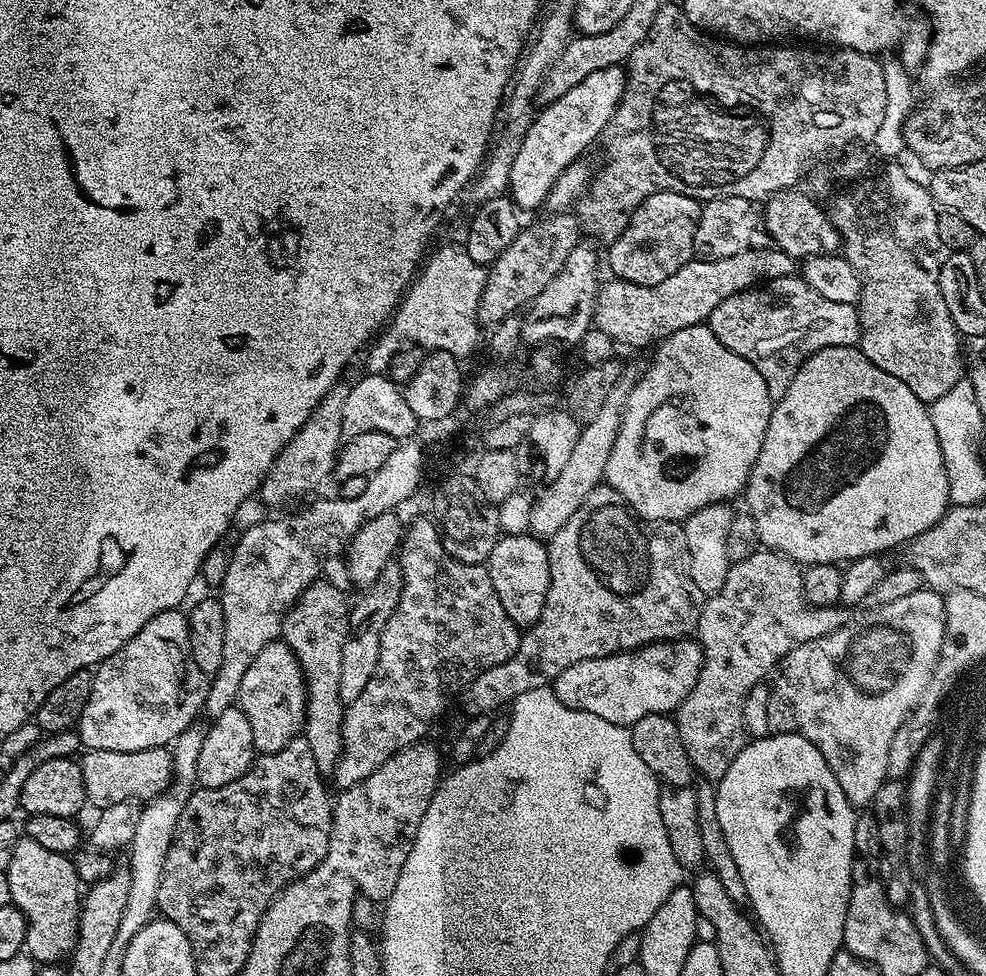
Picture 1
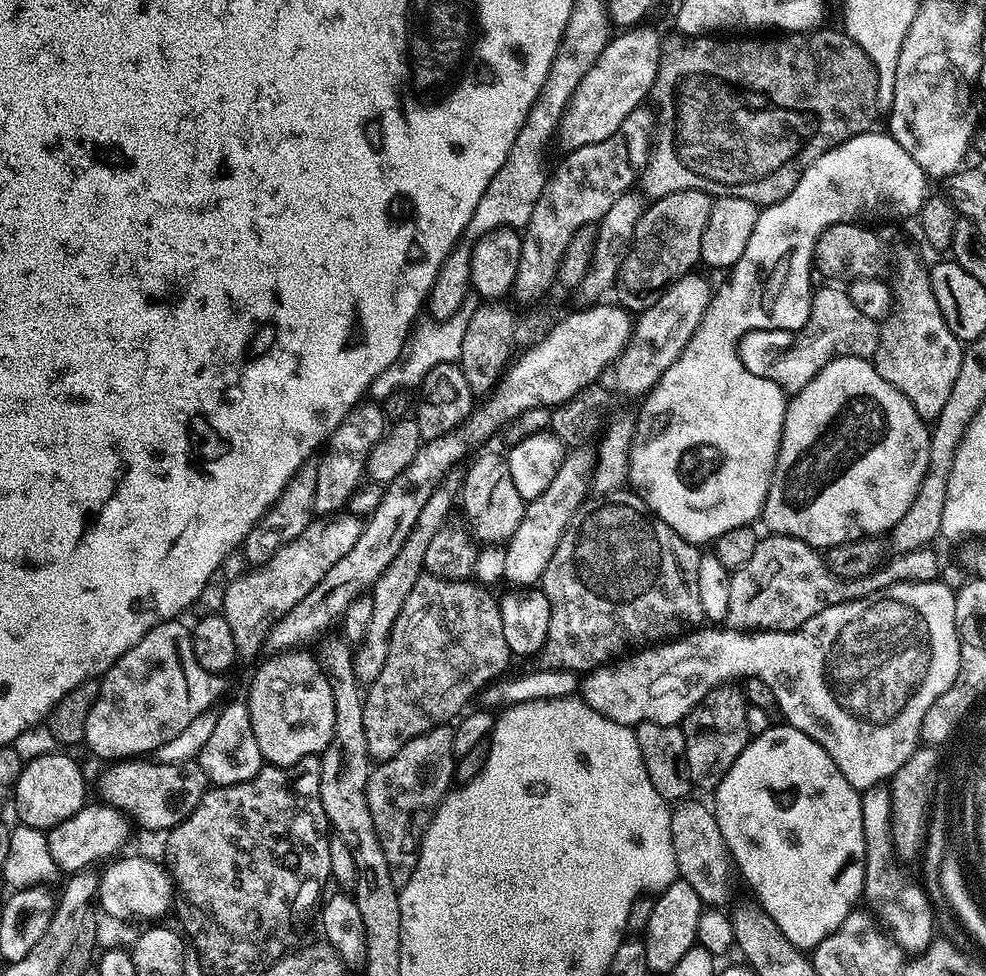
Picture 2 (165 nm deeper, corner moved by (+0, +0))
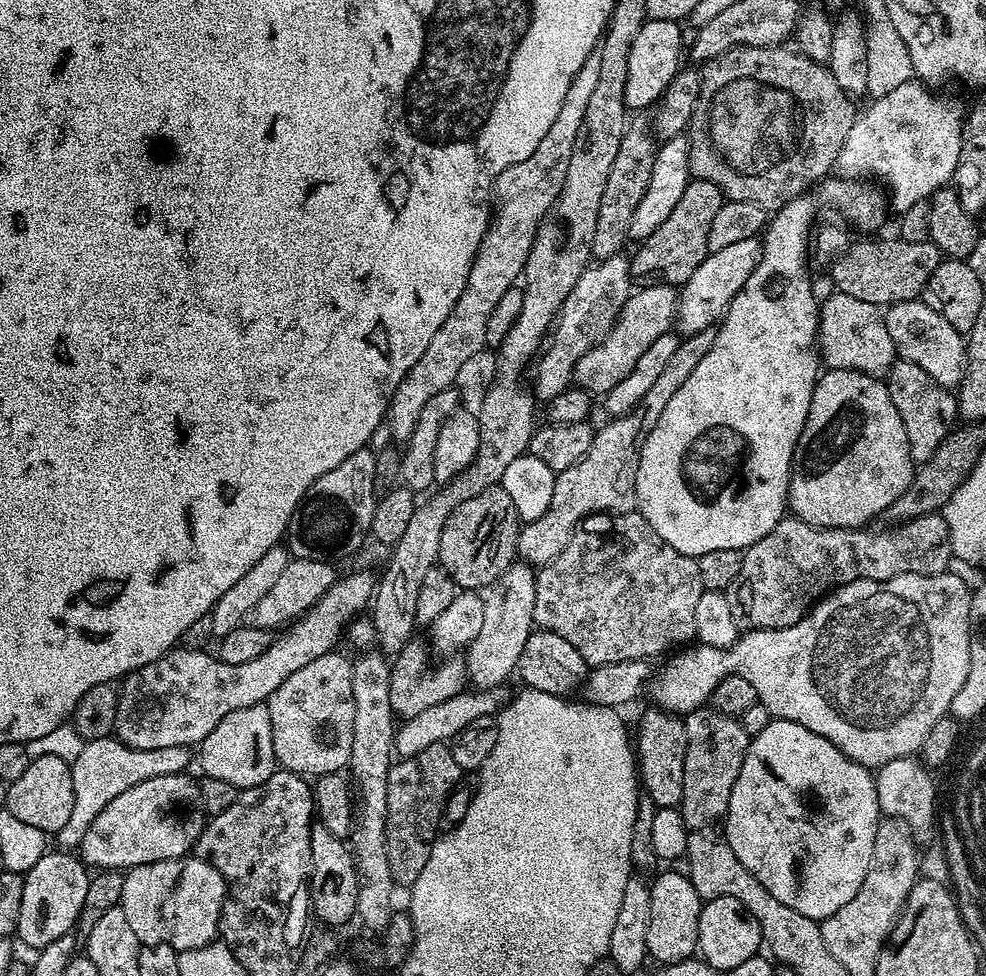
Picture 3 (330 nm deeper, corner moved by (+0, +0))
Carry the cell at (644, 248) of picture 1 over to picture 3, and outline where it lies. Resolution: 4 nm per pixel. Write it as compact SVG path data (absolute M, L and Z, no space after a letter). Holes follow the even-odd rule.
M689 179L686 190L682 190L682 198L674 211L666 217L666 222L650 234L650 238L639 241L636 253L630 256L630 275L640 288L649 288L659 284L682 286L702 266L708 257L708 239L710 238L710 222L714 222L714 214L725 202L725 195L714 182L709 180Z

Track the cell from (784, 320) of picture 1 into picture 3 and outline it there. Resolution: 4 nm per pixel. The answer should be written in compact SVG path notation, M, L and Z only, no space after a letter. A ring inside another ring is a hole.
M833 291L818 308L818 356L828 368L852 368L867 376L887 377L898 359L896 343L886 330L884 312L870 302Z

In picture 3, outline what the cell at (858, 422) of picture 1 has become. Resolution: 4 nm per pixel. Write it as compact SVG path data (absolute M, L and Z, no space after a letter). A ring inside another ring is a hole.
M828 368L821 371L816 378L814 394L810 398L810 410L806 414L806 422L802 426L802 434L796 443L796 449L792 455L792 473L788 479L788 503L791 515L795 519L813 524L815 528L854 528L859 529L867 520L879 517L892 503L902 495L912 484L912 473L914 471L914 461L910 442L906 438L906 426L902 426L902 414L898 414L898 409L894 402L890 402L888 385L883 379L875 376L867 376L861 372L855 372L852 368Z

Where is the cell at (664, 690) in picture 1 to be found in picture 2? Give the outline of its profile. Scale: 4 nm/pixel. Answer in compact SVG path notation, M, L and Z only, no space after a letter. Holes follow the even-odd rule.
M939 579L907 580L904 584L891 584L882 590L878 590L874 594L866 594L866 598L847 600L841 604L835 604L829 608L823 608L818 614L814 614L814 618L810 618L802 628L795 628L793 632L761 632L759 630L737 630L727 626L704 626L699 630L689 631L687 634L681 635L679 638L673 638L667 642L645 646L639 650L633 651L631 654L625 654L607 664L602 664L599 668L593 668L591 672L587 673L582 680L582 699L585 704L589 704L594 710L598 710L598 714L602 714L606 718L610 718L619 724L635 726L641 724L642 722L646 722L647 720L650 722L658 722L659 724L680 724L684 717L690 714L690 710L694 706L698 706L698 702L702 702L702 698L706 698L706 694L710 694L710 690L727 685L729 682L736 682L736 679L739 681L741 678L753 676L762 682L766 682L766 686L770 686L770 690L774 690L774 698L776 699L776 708L778 709L778 712L781 712L781 714L784 715L798 731L805 732L805 734L808 735L805 737L807 737L811 743L822 746L822 750L826 754L830 754L834 767L839 770L842 778L846 778L846 782L850 786L854 786L858 790L863 790L865 788L869 788L870 786L874 786L875 784L884 784L885 782L891 781L892 775L900 769L902 762L906 762L906 758L910 758L910 754L914 754L914 750L921 743L920 731L922 730L922 718L926 718L926 710L930 710L930 706L934 706L934 702L938 699L938 697L942 694L946 694L946 690L950 690L950 686L956 681L956 675L960 673L960 635L956 629L957 615L958 609L956 607L956 592L951 588L947 588L944 584L941 584Z

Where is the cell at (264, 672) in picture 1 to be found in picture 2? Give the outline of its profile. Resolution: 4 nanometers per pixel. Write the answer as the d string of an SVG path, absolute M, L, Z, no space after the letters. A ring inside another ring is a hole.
M293 650L271 655L257 670L248 688L246 703L250 710L250 720L254 726L254 736L258 738L258 750L262 750L268 764L285 768L307 756L320 756L326 750L334 734L334 690L328 681L328 673L323 664L308 650Z

